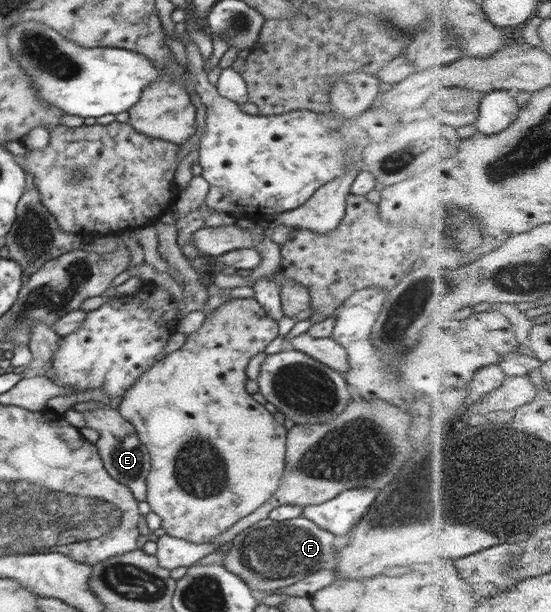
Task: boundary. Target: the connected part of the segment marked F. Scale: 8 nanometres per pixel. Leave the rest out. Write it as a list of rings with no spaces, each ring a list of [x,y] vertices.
[[[303,516],[284,522],[267,518],[244,529],[232,540],[232,547],[223,565],[239,575],[251,590],[270,594],[318,570],[332,568],[335,553],[335,547],[332,545],[334,536]]]

